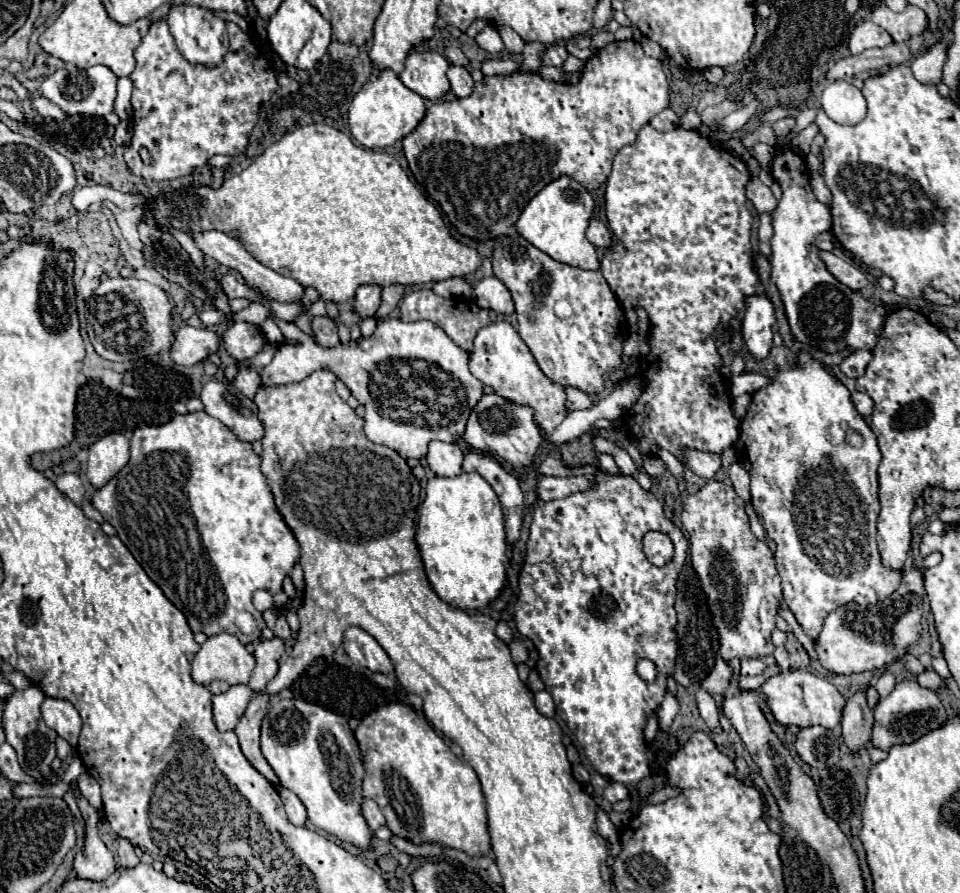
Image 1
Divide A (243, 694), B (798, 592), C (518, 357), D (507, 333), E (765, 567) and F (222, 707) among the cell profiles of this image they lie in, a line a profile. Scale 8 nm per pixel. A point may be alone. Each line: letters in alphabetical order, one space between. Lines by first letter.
A F
B
C D
E

